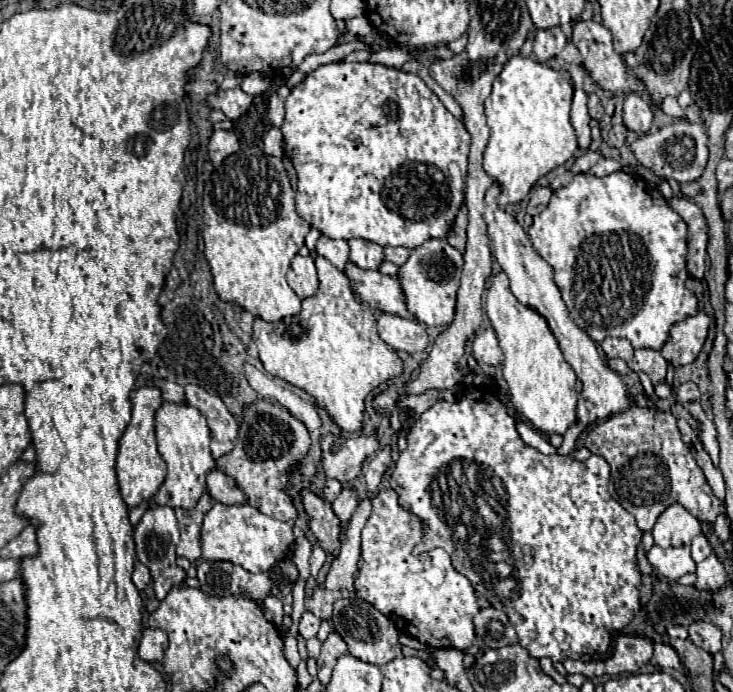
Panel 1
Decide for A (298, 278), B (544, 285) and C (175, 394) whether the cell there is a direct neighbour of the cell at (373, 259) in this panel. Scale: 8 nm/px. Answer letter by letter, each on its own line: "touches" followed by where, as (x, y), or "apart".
A: apart
B: apart
C: apart

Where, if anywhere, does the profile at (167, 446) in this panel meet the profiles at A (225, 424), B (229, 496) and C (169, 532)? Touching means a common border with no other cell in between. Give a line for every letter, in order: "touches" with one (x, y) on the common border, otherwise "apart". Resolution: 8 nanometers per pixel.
A: touches (207, 426)
B: touches (206, 476)
C: touches (163, 505)

